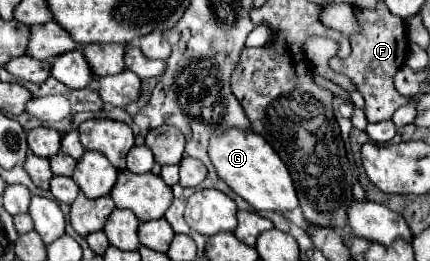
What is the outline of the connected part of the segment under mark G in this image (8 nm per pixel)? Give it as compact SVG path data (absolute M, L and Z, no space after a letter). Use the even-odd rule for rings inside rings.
M227 130L225 134L211 138L209 156L219 178L225 180L231 190L247 200L255 210L291 212L299 206L287 166L259 134L253 134L251 130Z

